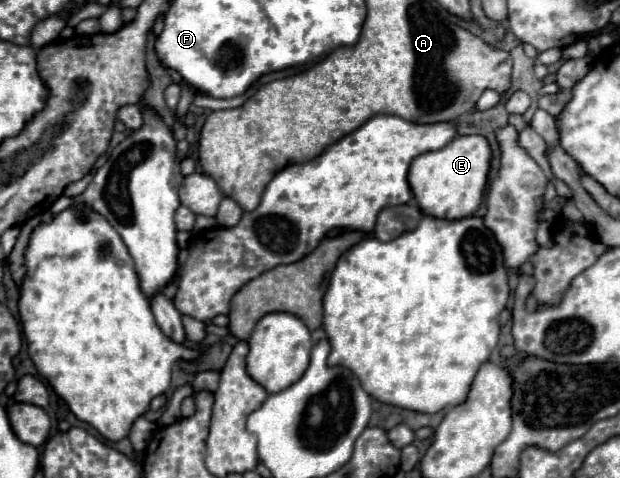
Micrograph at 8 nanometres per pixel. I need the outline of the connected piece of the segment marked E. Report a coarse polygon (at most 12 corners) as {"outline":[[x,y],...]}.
{"outline":[[454,137],[418,155],[408,183],[424,215],[470,217],[490,145]]}

